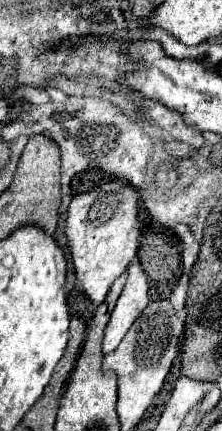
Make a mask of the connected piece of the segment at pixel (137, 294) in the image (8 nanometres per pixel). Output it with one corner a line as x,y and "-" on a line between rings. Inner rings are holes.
133,261
129,265
127,283
107,323
107,333
103,339
103,353
113,351
121,343
121,339
125,337
133,321
141,315
141,309
145,309
147,303
149,303
149,281
141,263

